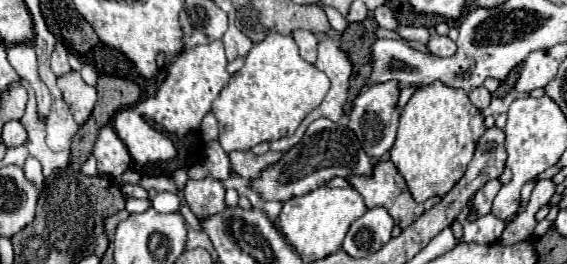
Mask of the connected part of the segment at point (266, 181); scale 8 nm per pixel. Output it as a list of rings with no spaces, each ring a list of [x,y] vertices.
[[[316,119],[304,133],[302,141],[282,155],[278,163],[260,171],[256,179],[250,181],[250,187],[264,201],[288,201],[292,197],[306,195],[320,185],[332,181],[334,177],[352,177],[352,175],[372,175],[374,161],[366,155],[354,131],[338,125],[330,119]]]

